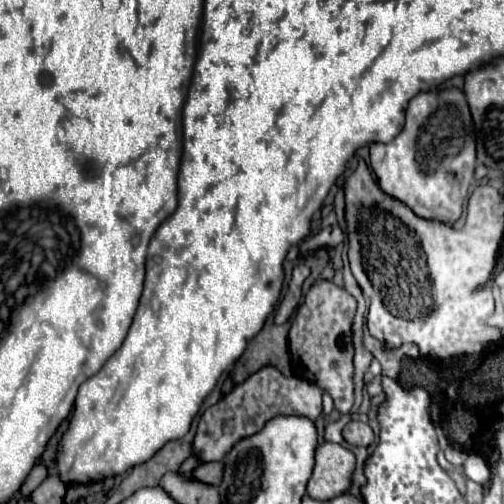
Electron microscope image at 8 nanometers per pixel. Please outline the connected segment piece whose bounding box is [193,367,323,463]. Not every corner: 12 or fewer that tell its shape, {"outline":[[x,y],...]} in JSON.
{"outline":[[263,367],[203,413],[193,445],[221,461],[271,417],[315,421],[321,389]]}

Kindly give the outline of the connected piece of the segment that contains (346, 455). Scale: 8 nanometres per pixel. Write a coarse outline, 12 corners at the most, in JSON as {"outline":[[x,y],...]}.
{"outline":[[323,443],[307,493],[319,501],[351,489],[355,455]]}

